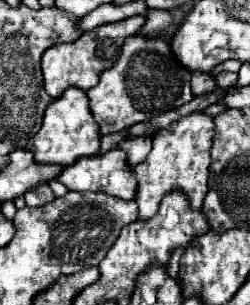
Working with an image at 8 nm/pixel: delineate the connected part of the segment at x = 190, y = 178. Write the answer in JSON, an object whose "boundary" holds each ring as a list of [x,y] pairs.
{"boundary":[[[191,113],[181,117],[179,121],[171,123],[167,129],[159,129],[153,135],[153,149],[143,163],[133,167],[139,191],[135,203],[139,205],[139,219],[153,217],[159,209],[161,197],[171,191],[187,193],[191,207],[201,209],[203,197],[207,195],[207,181],[209,181],[209,165],[211,165],[211,141],[215,135],[215,123],[211,115],[205,113]]]}

